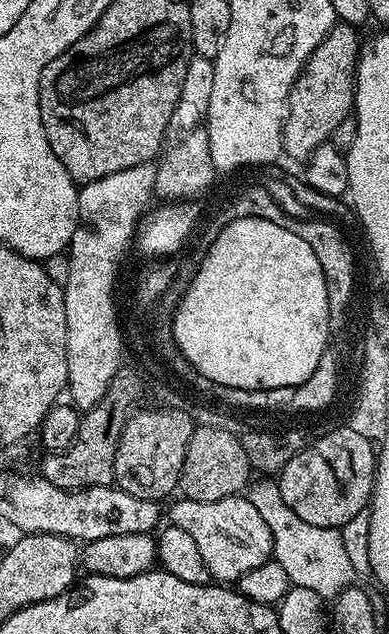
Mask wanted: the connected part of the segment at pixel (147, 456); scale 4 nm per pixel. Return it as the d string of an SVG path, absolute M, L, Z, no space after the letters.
M167 406L158 407L147 408L144 412L135 410L128 416L115 455L114 483L121 490L125 490L137 498L162 501L163 496L169 495L171 491L174 493L178 489L181 466L185 462L185 450L189 446L189 438L195 432L197 424L189 414L183 413L179 409Z

